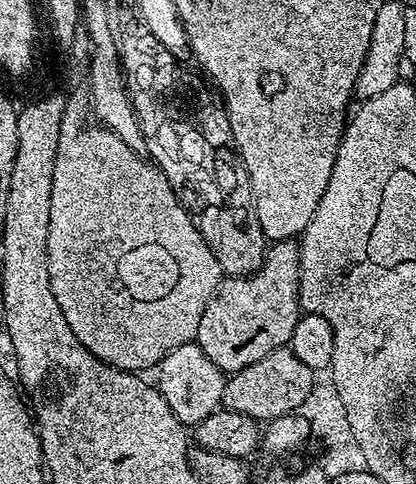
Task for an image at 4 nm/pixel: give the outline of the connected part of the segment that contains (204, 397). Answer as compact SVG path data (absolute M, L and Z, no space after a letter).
M187 342L174 348L156 368L158 380L156 387L162 392L163 399L185 426L195 426L221 407L227 377L195 342Z

